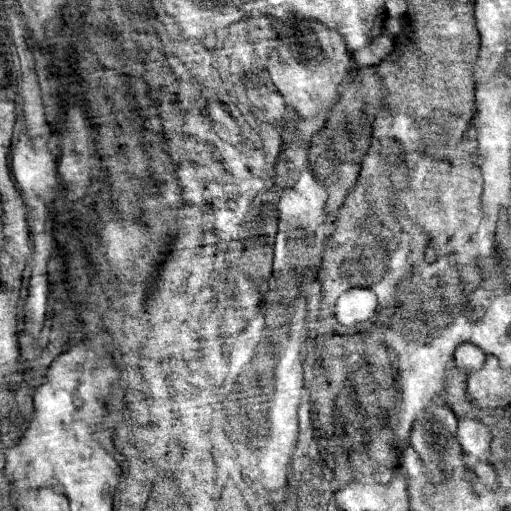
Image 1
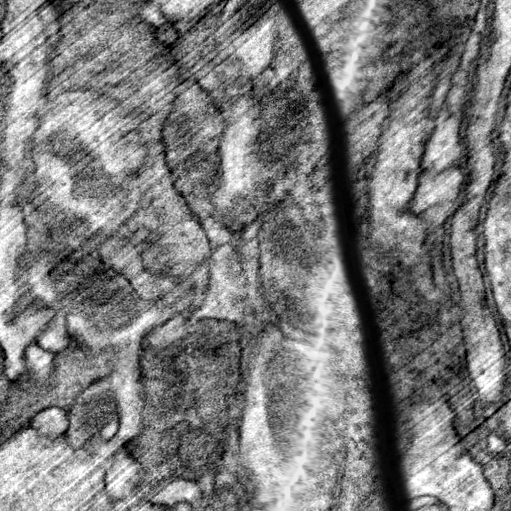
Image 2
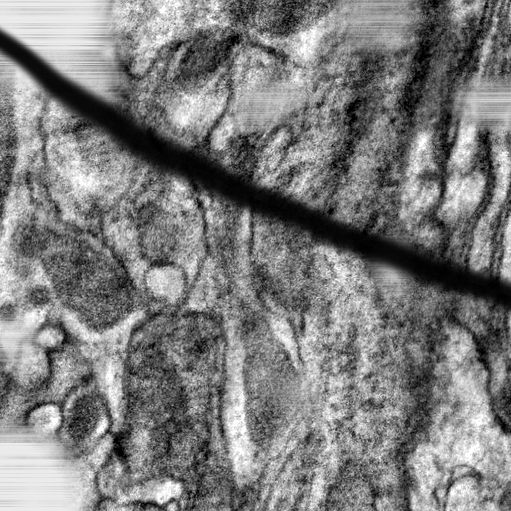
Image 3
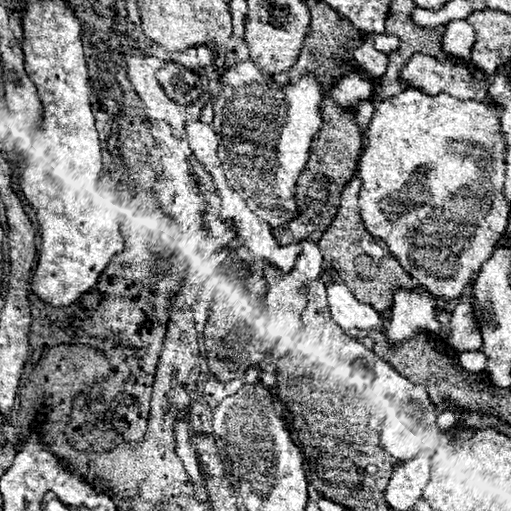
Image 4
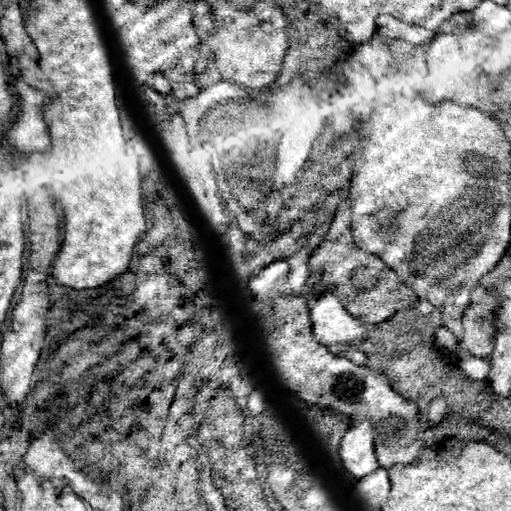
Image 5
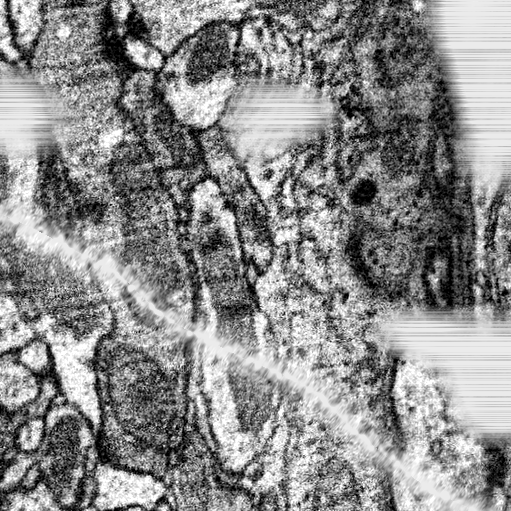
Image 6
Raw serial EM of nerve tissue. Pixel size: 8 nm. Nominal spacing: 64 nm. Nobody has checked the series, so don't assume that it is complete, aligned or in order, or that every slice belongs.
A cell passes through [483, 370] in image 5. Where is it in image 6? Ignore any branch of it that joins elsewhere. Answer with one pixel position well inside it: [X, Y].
[12, 386]

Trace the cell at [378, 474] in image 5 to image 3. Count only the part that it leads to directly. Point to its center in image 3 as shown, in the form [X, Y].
[107, 478]

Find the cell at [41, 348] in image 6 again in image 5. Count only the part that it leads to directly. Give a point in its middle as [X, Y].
[480, 318]

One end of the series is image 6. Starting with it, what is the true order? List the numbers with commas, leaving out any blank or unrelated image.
6, 1, 3, 2, 4, 5

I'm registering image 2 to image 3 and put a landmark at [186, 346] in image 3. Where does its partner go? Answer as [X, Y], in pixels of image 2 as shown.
[201, 349]

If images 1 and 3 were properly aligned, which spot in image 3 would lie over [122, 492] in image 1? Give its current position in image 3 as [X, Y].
[395, 477]

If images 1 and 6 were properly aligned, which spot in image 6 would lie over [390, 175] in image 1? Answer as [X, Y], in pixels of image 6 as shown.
[127, 180]

